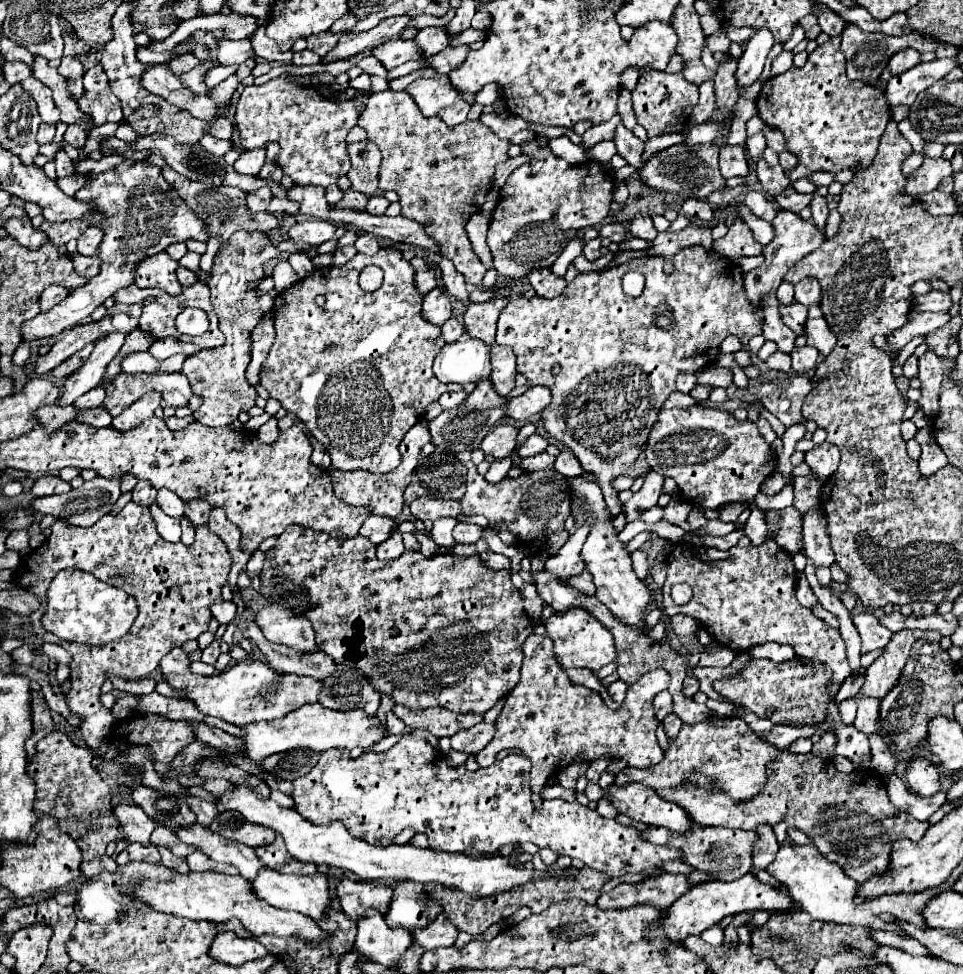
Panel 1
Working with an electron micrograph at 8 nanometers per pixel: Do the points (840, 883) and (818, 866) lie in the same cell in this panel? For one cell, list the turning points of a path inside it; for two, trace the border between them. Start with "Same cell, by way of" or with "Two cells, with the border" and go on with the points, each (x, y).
Same cell, by way of (829, 873)

